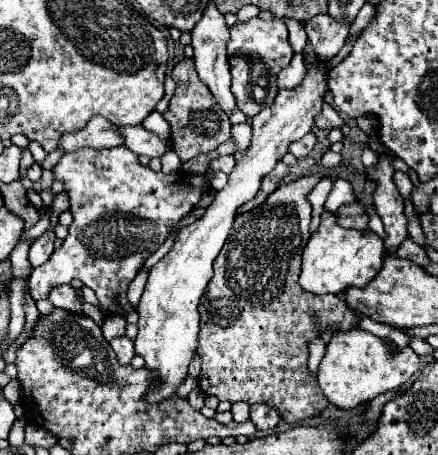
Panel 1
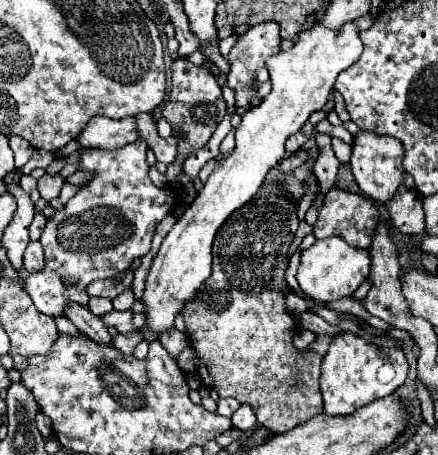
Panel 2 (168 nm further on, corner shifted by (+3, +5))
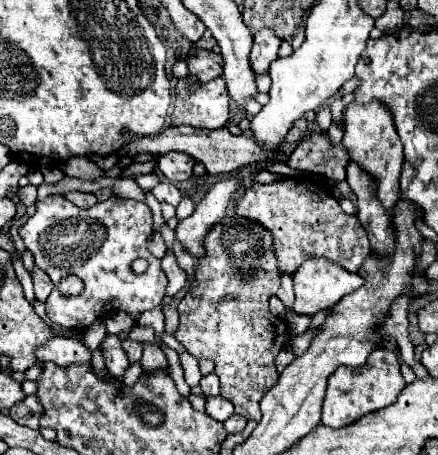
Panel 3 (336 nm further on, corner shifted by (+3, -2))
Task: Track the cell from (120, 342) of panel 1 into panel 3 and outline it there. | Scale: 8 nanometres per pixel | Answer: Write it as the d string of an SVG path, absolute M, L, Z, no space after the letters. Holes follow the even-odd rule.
M123 340L123 348L129 356L129 362L135 364L141 360L141 352L143 352L143 344L141 342L133 342L133 340Z

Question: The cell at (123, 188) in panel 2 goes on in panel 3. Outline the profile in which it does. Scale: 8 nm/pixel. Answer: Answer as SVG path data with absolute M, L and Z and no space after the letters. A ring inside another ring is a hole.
M53 194L35 202L35 214L19 228L25 248L33 254L35 266L41 268L57 286L61 278L73 274L85 284L79 296L65 296L53 290L47 298L47 314L53 324L63 330L85 330L109 312L121 310L135 322L141 312L157 308L165 298L167 276L161 262L147 250L147 238L153 234L153 216L147 204L112 195L93 208L77 208L63 194ZM135 258L149 260L145 274L135 274L131 262Z

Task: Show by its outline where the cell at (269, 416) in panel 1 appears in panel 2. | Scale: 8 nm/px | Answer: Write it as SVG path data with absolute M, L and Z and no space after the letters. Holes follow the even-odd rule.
M241 405L241 407L233 413L231 421L233 421L233 427L237 427L237 429L241 429L241 431L247 431L247 429L255 429L255 427L257 427L255 413L253 413L253 409L251 409L249 405Z

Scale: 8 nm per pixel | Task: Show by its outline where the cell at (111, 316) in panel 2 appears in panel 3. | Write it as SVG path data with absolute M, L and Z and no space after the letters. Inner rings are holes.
M143 344L145 350L143 350L143 358L141 358L141 368L143 368L143 374L149 374L149 372L157 372L157 370L165 370L169 372L169 362L163 354L163 350L159 346L153 346L153 344Z

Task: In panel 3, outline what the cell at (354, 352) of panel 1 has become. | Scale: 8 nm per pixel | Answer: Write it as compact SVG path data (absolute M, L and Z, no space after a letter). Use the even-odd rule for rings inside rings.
M379 348L375 350L367 366L363 368L349 368L349 366L339 366L331 376L327 384L327 396L323 400L323 418L321 422L329 428L343 428L359 420L361 416L369 412L377 412L389 404L393 404L399 396L399 392L405 388L405 380L399 370L399 360L393 352Z

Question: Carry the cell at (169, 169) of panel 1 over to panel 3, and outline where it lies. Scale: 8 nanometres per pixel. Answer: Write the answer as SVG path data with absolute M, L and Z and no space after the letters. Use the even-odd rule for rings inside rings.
M155 172L137 176L135 180L143 190L151 190L160 183L160 179Z

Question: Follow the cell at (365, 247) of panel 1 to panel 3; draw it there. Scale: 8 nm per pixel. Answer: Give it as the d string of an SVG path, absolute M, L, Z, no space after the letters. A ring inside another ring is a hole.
M307 260L307 262L303 262L301 268L293 274L293 282L295 282L293 312L295 314L307 314L307 316L313 316L315 312L321 312L321 310L335 306L345 294L351 294L353 290L357 290L359 286L365 284L365 280L359 274L351 274L351 272L343 270L341 266L329 262L329 260Z

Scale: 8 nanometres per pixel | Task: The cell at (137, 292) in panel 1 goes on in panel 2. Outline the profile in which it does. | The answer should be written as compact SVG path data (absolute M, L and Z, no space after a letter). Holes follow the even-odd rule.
M129 287L129 289L125 289L121 295L117 295L117 297L113 299L113 307L115 307L117 311L125 311L125 309L131 309L133 301L135 301L135 295L133 295L133 289Z

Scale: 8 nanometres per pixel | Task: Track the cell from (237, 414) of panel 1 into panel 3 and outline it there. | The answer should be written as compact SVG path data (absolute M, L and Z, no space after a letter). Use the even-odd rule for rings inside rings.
M219 394L219 396L207 396L205 400L207 400L205 412L207 412L211 418L215 418L215 420L219 420L219 422L225 422L225 420L233 414L233 404L231 404L229 400L225 400L221 394Z

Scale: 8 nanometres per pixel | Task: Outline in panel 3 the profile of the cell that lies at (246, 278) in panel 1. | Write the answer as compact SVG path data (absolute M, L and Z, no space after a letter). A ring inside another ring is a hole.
M229 212L205 236L203 248L205 256L195 262L195 282L189 286L189 292L181 298L177 306L181 322L175 330L175 338L193 358L213 360L215 374L221 380L221 396L233 402L235 414L259 422L259 400L265 392L273 388L273 384L279 378L275 370L275 356L281 352L283 344L289 342L287 324L269 312L269 296L273 296L279 288L277 260L273 254L273 236L259 224L247 218L235 218L233 212Z

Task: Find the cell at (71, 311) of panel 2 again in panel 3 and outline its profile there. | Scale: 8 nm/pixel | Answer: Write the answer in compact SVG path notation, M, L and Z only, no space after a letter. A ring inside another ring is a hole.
M107 334L107 338L103 340L103 358L107 364L107 370L113 378L123 378L123 374L127 372L127 368L131 366L131 362L127 360L127 354L123 352L121 340L115 334Z

